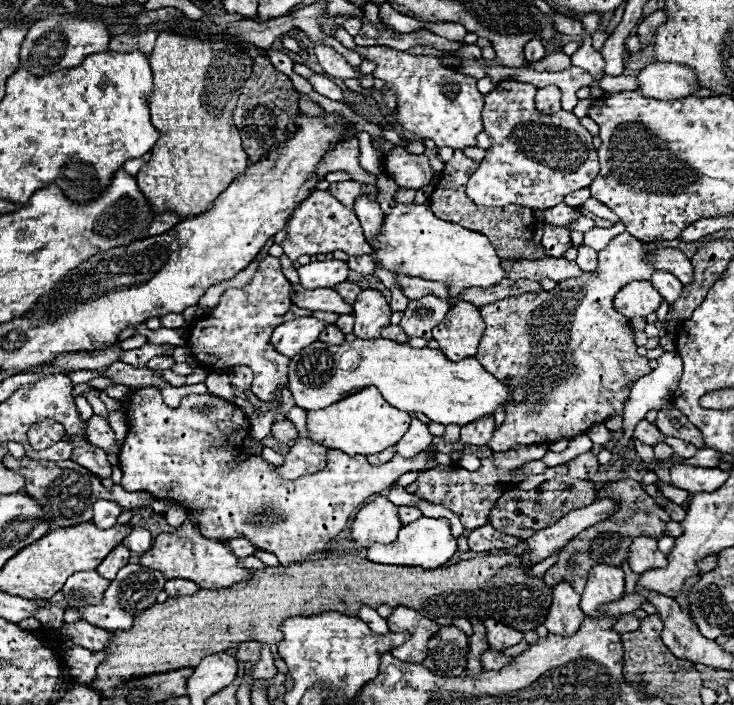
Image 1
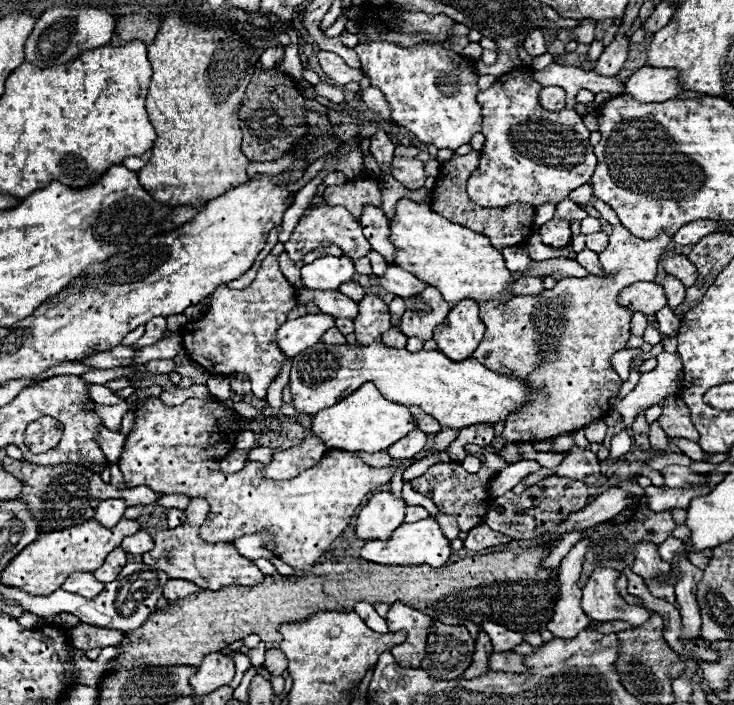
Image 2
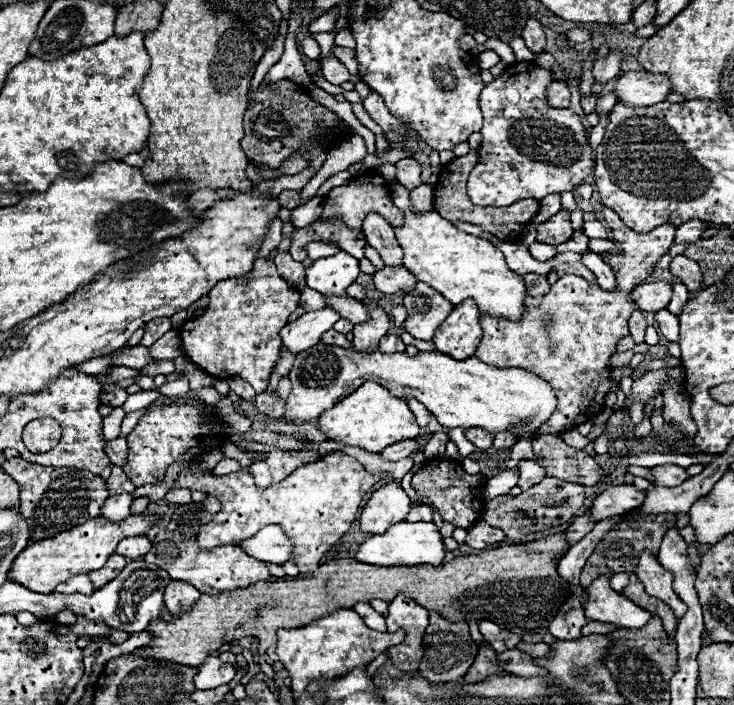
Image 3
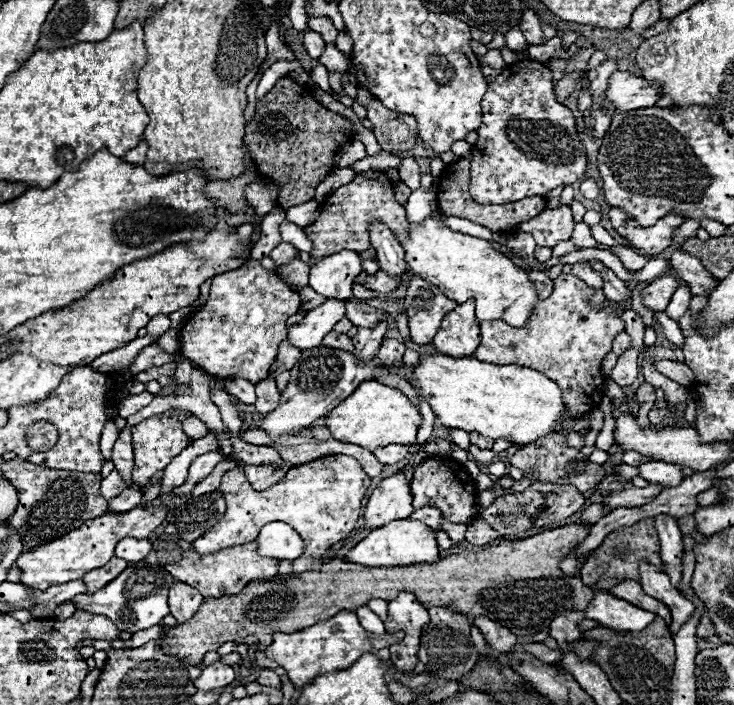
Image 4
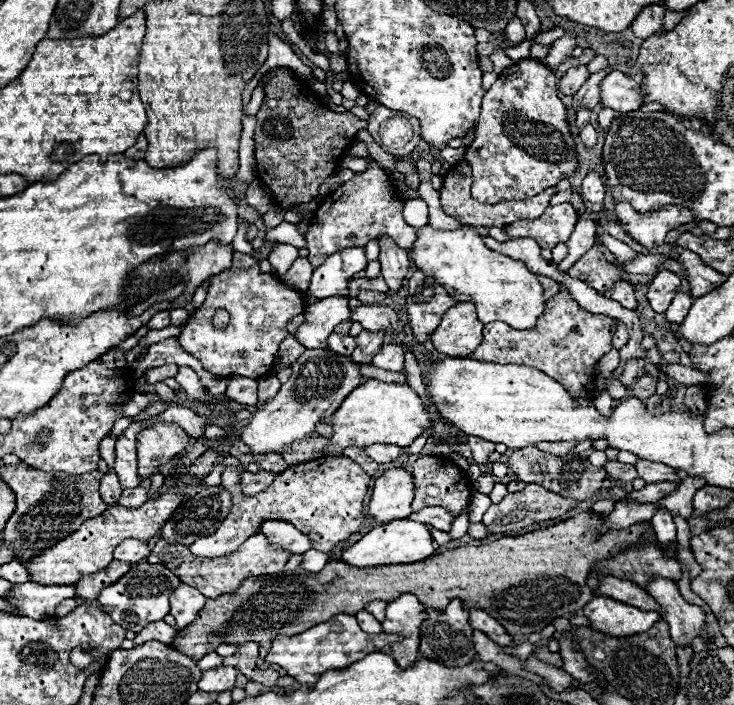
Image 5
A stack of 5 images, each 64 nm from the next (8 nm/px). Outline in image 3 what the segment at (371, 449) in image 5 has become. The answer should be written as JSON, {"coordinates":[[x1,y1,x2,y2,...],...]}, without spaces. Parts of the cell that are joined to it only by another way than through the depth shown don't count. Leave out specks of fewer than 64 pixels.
{"coordinates":[[414,438,414,440,404,440,404,442,400,442,400,444,392,444,392,446,384,448,384,450,378,452,378,454,380,454,380,458,384,458,384,460,398,462,398,460,402,460,402,458,408,458,408,456,414,454,416,450,418,450,418,438]]}

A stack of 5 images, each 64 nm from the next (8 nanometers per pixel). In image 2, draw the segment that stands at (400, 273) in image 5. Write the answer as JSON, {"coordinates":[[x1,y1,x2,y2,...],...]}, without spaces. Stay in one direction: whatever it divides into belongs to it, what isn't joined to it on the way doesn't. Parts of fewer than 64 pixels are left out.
{"coordinates":[[366,206,360,218,360,224,364,228,364,236,368,238,370,246,384,256,384,260,390,264,396,258,396,248,390,240,390,226,386,214,376,206]]}

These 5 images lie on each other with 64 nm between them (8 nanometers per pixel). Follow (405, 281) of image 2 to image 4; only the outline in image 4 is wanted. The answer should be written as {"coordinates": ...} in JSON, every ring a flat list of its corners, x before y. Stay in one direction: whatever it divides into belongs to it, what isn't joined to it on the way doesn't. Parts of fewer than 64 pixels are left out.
{"coordinates":[[380,270,380,272,376,272,374,276,368,276,366,282,364,282,364,286,368,286,368,288,374,290,374,292,382,292,382,294,384,294,384,292,396,290,400,282,402,282,400,278,388,278,388,274]]}

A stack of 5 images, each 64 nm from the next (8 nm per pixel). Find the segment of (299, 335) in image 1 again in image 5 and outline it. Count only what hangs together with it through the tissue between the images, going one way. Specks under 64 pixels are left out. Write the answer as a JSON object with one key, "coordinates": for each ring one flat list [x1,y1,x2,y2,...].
{"coordinates":[[332,296,320,302,314,302,306,308,304,324,296,332,296,340,308,349,326,349,326,338,332,328,340,322,352,320,352,308,348,304,350,298]]}

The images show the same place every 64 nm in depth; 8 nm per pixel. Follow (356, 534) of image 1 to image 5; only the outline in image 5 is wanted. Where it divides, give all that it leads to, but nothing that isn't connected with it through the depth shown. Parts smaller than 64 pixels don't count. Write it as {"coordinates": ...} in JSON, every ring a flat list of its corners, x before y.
{"coordinates":[[404,468,386,470,376,482,370,498,370,514,378,522,392,522,392,518,408,518,414,500,414,478]]}

